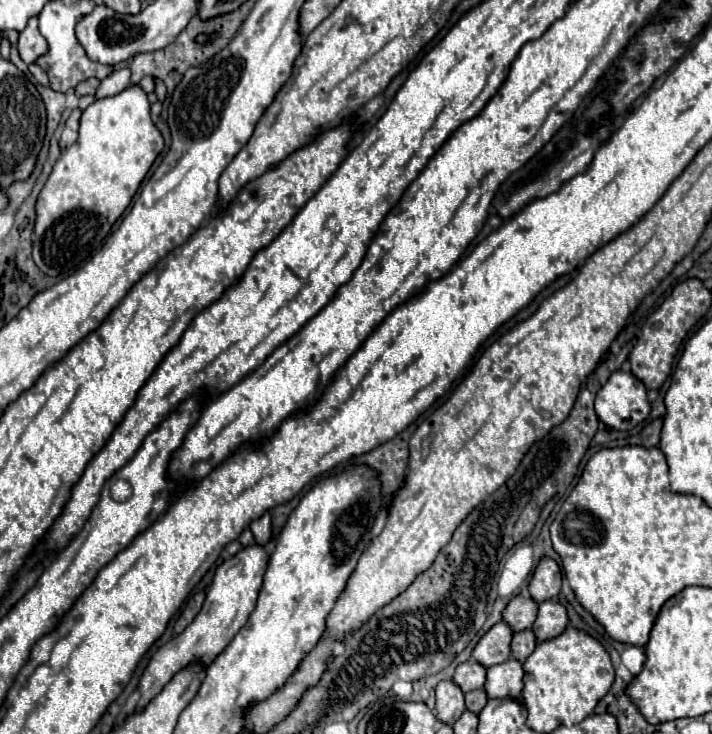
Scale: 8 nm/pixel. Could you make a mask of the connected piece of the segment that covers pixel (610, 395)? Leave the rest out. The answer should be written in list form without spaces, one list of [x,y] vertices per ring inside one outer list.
[[[614,371],[608,383],[596,393],[594,409],[608,429],[634,429],[650,413],[646,387],[632,373]]]

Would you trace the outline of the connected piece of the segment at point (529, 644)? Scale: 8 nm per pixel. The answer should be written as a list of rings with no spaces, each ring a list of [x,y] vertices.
[[[526,629],[526,631],[520,631],[514,635],[512,639],[512,655],[520,661],[526,661],[528,655],[536,649],[536,635],[532,629]]]

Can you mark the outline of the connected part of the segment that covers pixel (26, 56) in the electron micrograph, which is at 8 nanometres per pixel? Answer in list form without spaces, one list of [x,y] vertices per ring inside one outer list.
[[[32,17],[26,25],[26,29],[20,33],[18,51],[20,51],[20,57],[26,65],[34,63],[38,57],[48,53],[48,43],[38,31],[38,17]]]

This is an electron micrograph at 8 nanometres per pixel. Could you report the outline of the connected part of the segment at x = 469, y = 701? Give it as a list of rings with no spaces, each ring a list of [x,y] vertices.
[[[476,689],[476,691],[468,691],[466,693],[466,707],[472,713],[480,713],[488,703],[488,695],[484,689]]]

